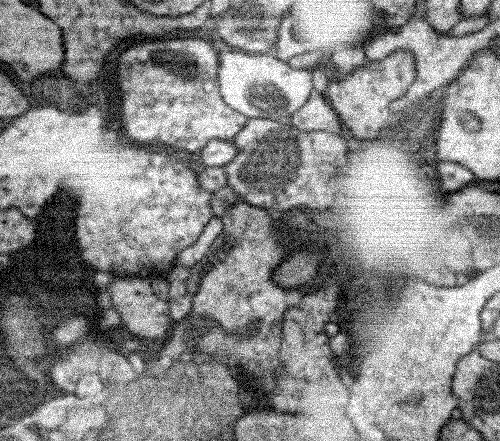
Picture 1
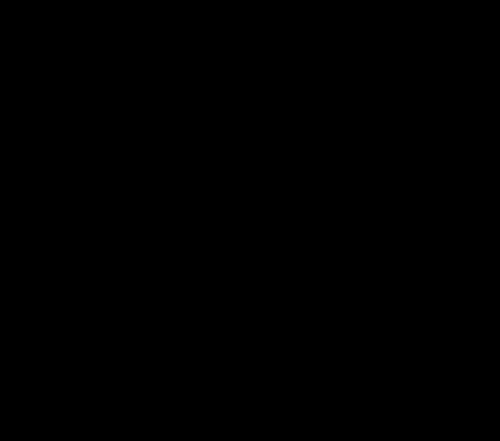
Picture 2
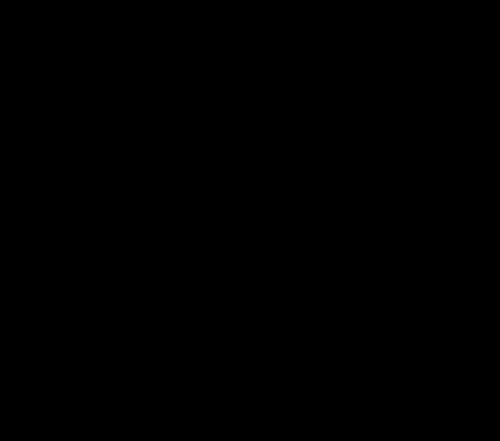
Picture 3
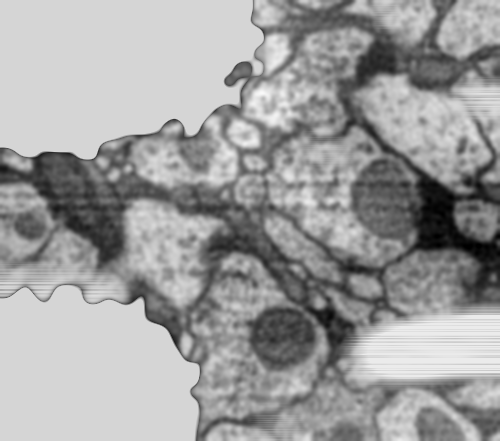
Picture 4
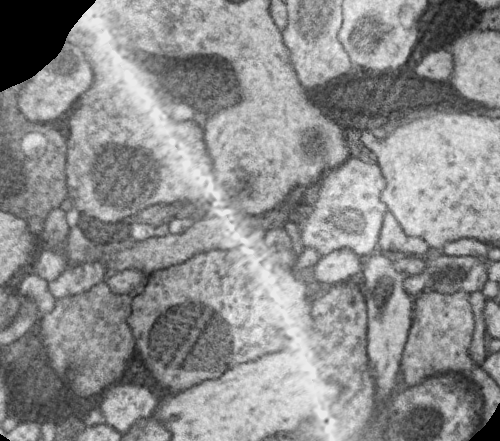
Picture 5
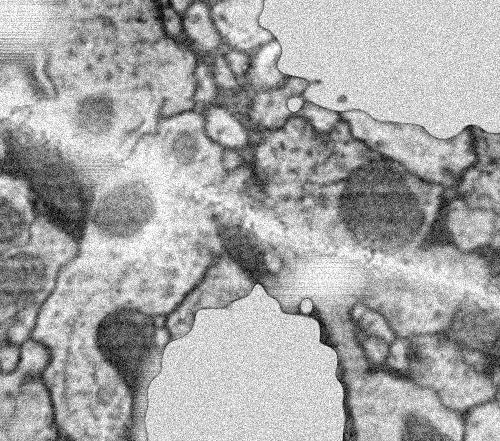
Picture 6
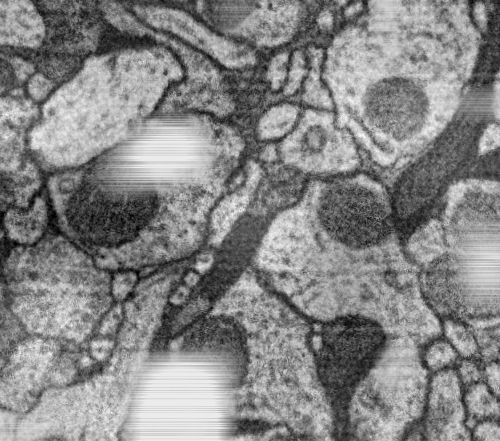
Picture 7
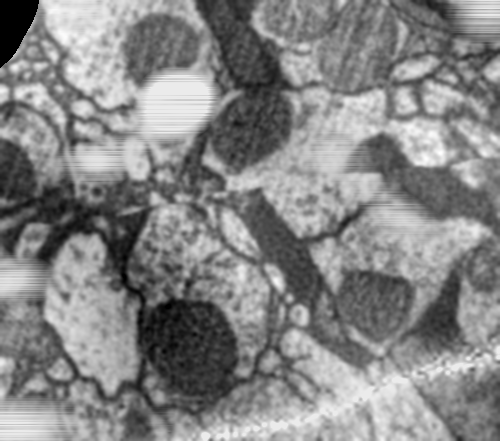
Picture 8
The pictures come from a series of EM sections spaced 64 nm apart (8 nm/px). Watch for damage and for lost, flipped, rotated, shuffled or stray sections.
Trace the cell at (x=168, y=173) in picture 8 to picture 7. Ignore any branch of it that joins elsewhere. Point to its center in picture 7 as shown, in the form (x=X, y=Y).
(x=269, y=153)

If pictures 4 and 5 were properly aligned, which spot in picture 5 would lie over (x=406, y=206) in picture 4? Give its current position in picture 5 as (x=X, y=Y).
(x=175, y=354)

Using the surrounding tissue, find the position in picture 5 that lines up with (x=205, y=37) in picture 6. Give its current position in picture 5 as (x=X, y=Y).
(x=446, y=271)

